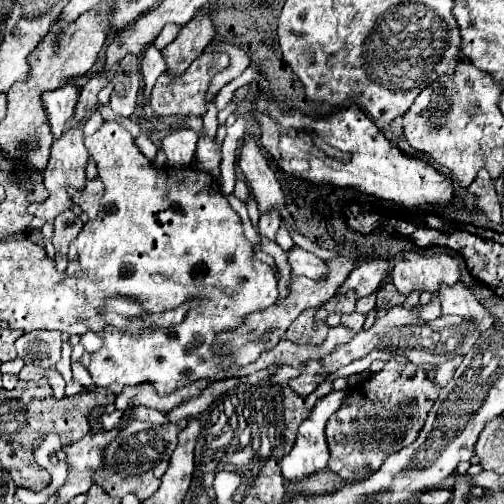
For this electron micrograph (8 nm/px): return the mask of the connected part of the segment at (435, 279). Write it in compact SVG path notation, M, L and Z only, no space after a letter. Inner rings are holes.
M402 252L394 258L392 284L400 294L430 292L436 294L442 284L452 286L458 282L458 258L450 254L418 254Z

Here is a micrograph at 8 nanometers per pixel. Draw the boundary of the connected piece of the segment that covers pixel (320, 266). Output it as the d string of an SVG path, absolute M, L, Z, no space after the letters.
M298 246L288 252L288 262L292 266L292 274L296 274L296 276L322 280L328 274L328 266L324 264L324 260L320 260L318 256L314 256Z

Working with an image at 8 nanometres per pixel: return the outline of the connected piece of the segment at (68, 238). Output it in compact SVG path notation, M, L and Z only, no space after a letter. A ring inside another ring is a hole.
M66 210L62 212L56 222L54 222L54 238L52 238L52 244L56 248L56 260L60 262L66 260L66 254L68 254L68 244L80 234L84 222L78 218L78 214L74 214L72 210Z

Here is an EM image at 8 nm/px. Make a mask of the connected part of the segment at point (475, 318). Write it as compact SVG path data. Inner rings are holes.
M460 282L452 288L444 288L444 292L440 294L440 302L442 314L456 314L464 320L472 320L478 332L486 332L494 326L494 318L490 316L490 312L476 300L472 290Z

